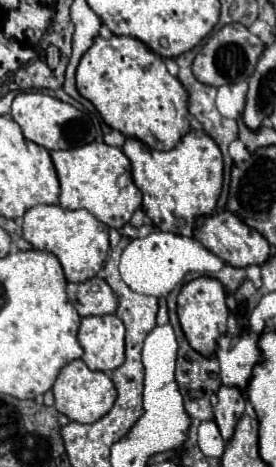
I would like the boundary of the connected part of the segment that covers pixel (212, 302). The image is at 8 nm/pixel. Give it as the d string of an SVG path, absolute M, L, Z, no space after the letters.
M200 276L200 278L184 284L178 294L178 318L180 318L182 330L184 330L190 346L204 356L212 356L218 346L218 342L216 342L218 336L222 336L226 332L228 308L226 308L224 286L216 278L210 278L210 276Z

